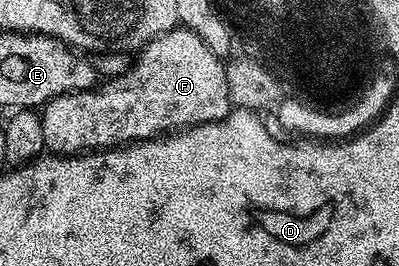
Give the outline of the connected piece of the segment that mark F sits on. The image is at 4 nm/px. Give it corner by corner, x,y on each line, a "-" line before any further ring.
183,26
172,28
140,49
129,72
101,83
87,92
67,92
45,104
40,112
42,134
49,153
58,156
78,156
93,150
119,148
138,140
153,140
155,136
171,134
196,124
209,124
227,116
233,107
227,94
225,61
216,56
202,38

